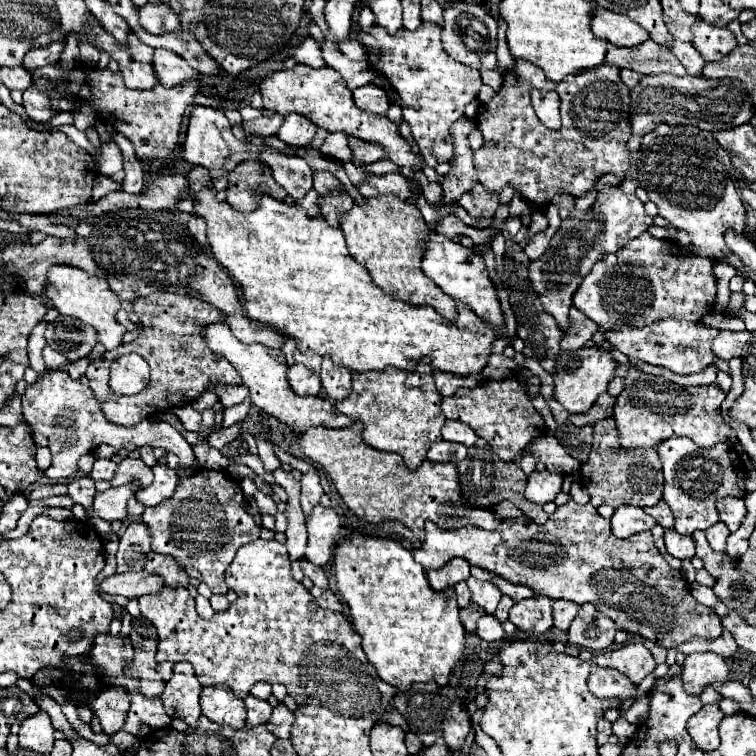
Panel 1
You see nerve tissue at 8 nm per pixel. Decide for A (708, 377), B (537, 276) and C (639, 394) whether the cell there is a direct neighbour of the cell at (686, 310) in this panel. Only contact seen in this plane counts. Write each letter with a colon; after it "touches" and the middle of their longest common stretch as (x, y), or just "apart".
A: apart
B: touches (601, 259)
C: apart

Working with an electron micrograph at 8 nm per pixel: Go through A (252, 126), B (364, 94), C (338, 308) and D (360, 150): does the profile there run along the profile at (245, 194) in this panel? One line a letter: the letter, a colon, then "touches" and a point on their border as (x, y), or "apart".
A: apart
B: apart
C: touches (253, 208)
D: apart

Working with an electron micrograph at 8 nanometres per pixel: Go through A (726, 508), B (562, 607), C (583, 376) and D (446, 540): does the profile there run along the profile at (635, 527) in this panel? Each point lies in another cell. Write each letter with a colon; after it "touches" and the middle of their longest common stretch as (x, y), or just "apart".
A: apart
B: apart
C: apart
D: touches (628, 536)

